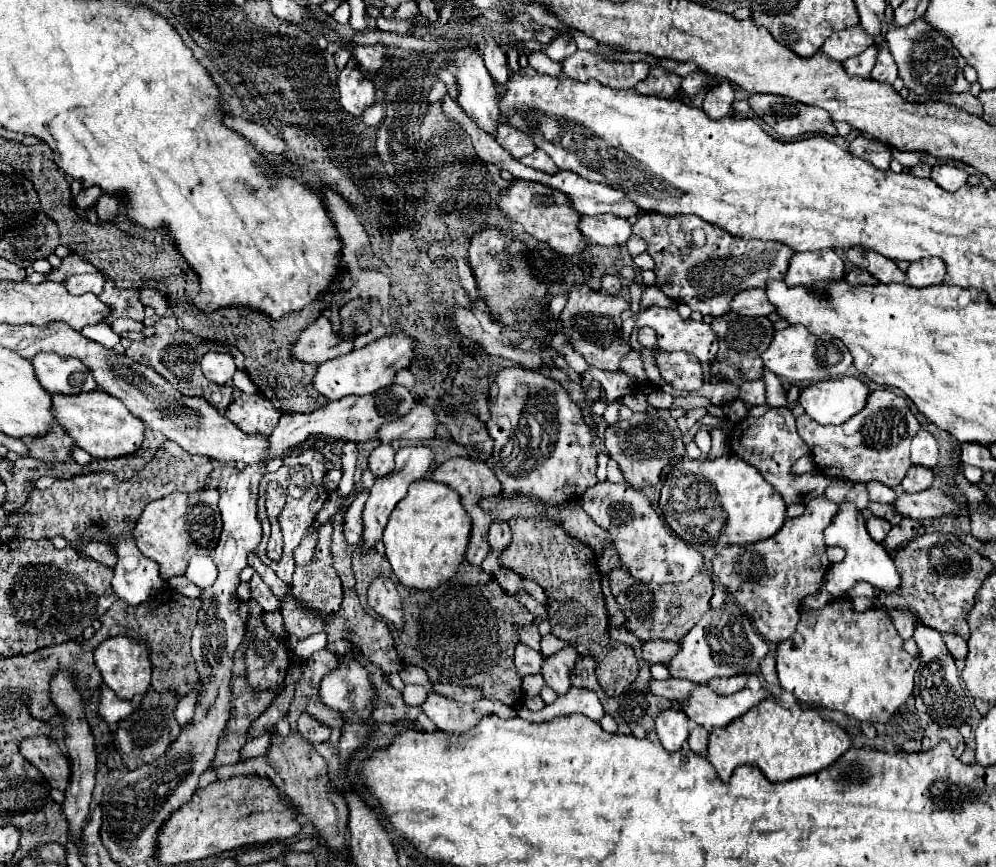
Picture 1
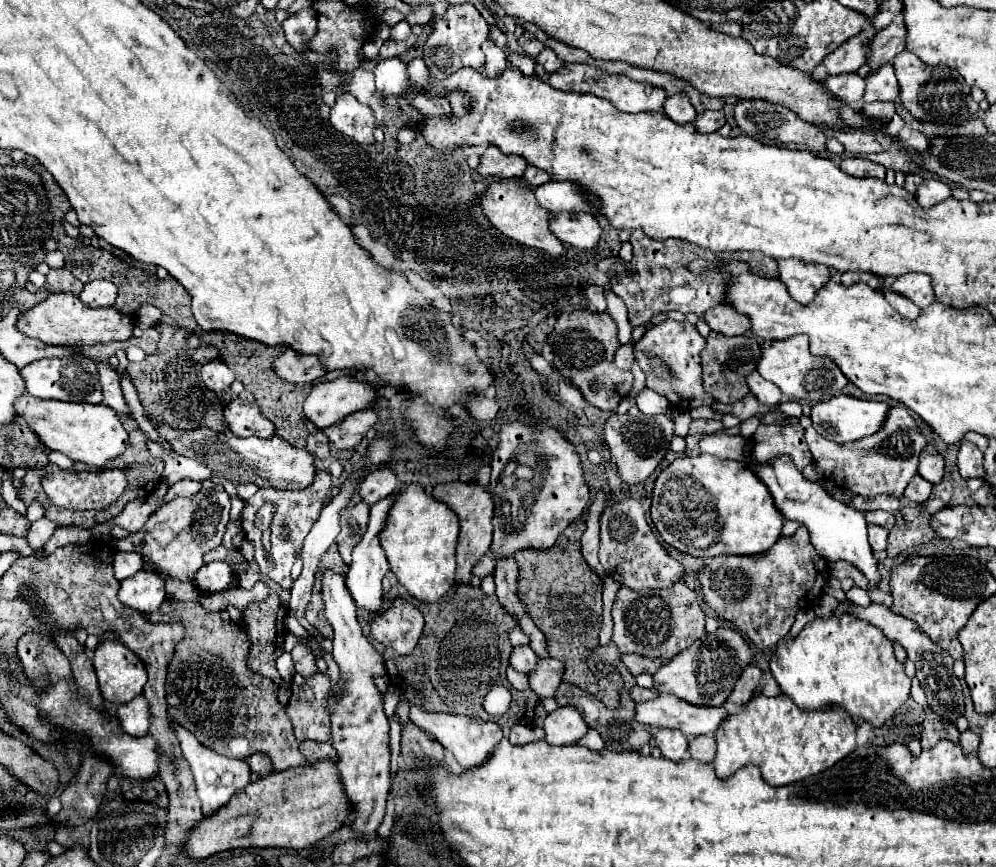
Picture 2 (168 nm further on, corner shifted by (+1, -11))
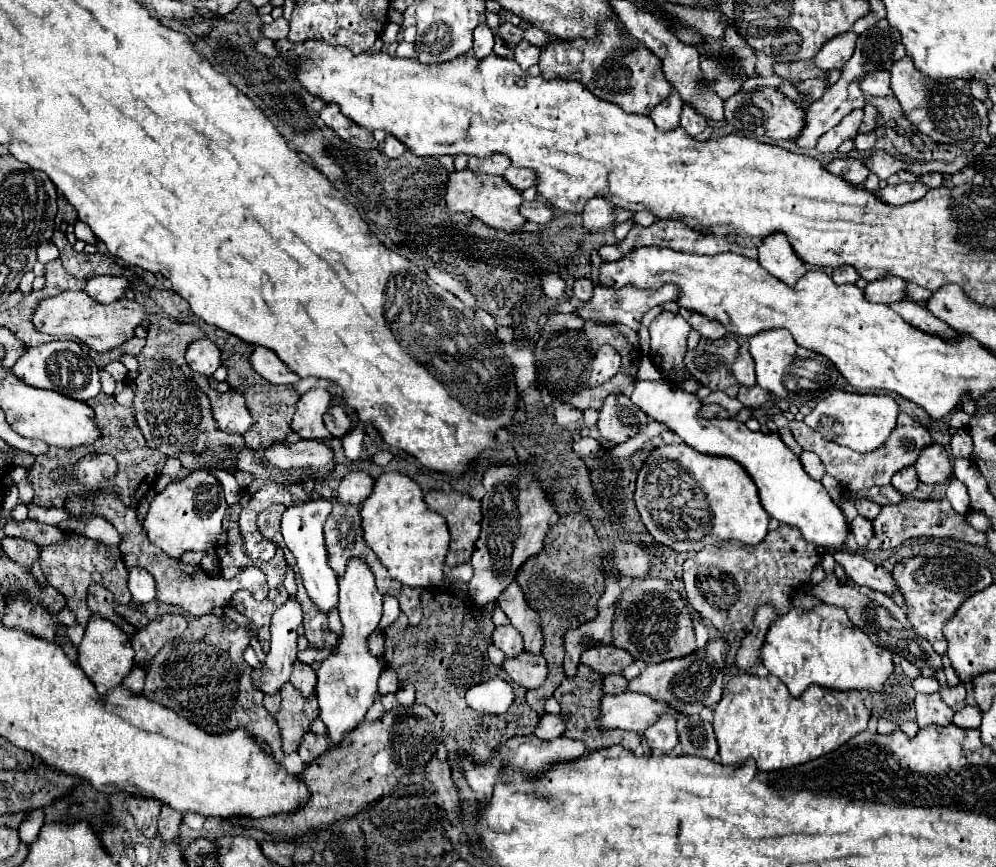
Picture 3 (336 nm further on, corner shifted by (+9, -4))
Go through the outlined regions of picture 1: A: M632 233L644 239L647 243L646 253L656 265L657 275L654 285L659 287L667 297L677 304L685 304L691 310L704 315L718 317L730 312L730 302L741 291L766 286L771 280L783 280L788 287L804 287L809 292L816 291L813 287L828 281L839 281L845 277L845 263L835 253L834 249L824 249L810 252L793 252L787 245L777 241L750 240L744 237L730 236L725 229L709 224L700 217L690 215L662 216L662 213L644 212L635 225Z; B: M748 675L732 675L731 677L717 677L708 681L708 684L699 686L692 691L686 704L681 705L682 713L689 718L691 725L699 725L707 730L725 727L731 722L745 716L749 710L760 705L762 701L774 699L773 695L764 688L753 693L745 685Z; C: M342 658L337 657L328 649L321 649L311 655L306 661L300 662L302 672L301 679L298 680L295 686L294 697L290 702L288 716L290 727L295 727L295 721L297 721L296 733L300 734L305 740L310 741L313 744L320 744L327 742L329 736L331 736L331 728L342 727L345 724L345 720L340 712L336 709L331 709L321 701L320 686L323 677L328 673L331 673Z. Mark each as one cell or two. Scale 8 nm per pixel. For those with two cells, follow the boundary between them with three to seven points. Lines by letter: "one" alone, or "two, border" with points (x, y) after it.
A: two, border (794, 252), (787, 263), (788, 267), (783, 279)
B: two, border (704, 687), (711, 688), (721, 695), (732, 694), (745, 687)
C: two, border (297, 720), (303, 712), (307, 712), (330, 728)

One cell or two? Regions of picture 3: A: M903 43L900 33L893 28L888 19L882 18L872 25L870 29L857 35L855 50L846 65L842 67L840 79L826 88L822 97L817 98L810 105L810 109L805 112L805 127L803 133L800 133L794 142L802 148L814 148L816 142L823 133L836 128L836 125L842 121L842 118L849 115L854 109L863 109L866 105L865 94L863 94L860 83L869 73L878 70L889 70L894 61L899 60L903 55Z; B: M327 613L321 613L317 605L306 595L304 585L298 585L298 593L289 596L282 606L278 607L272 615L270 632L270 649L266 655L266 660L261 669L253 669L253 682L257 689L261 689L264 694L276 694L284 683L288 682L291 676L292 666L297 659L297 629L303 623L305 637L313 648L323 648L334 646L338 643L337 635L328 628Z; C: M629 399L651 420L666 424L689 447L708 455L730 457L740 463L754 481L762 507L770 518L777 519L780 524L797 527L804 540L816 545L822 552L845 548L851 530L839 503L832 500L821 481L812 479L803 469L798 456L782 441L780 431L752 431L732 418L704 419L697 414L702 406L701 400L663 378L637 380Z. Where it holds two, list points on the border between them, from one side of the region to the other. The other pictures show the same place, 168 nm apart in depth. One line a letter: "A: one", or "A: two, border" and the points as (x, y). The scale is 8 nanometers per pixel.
A: one
B: two, border (295, 595), (301, 607), (303, 622)
C: one

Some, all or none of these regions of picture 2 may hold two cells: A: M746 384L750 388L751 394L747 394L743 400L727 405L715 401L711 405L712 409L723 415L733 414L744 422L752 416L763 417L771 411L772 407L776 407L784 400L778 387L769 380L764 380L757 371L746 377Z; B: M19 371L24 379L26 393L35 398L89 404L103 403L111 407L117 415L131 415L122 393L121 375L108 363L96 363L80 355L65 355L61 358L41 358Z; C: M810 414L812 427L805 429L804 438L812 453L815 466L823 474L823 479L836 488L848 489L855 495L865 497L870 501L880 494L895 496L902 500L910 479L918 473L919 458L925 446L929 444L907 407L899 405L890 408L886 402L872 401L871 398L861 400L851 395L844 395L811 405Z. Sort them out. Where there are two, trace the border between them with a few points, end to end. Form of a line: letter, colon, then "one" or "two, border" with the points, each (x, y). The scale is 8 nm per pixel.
A: two, border (751, 393), (761, 402), (771, 408)
B: two, border (96, 363), (95, 366), (101, 379), (100, 386), (103, 402)
C: two, border (889, 407), (879, 430), (855, 441), (837, 443), (812, 427)

